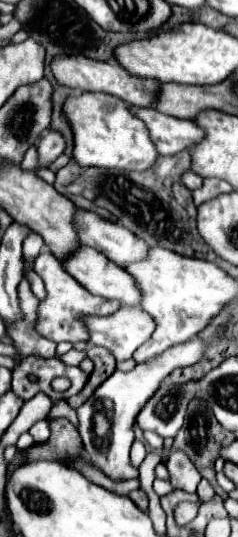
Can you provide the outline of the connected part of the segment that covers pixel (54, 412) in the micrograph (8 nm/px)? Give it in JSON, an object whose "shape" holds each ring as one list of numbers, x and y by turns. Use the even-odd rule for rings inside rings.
{"shape":[[64,399,54,401,54,405,49,413,48,419,66,418,76,427,78,426,77,414]]}

